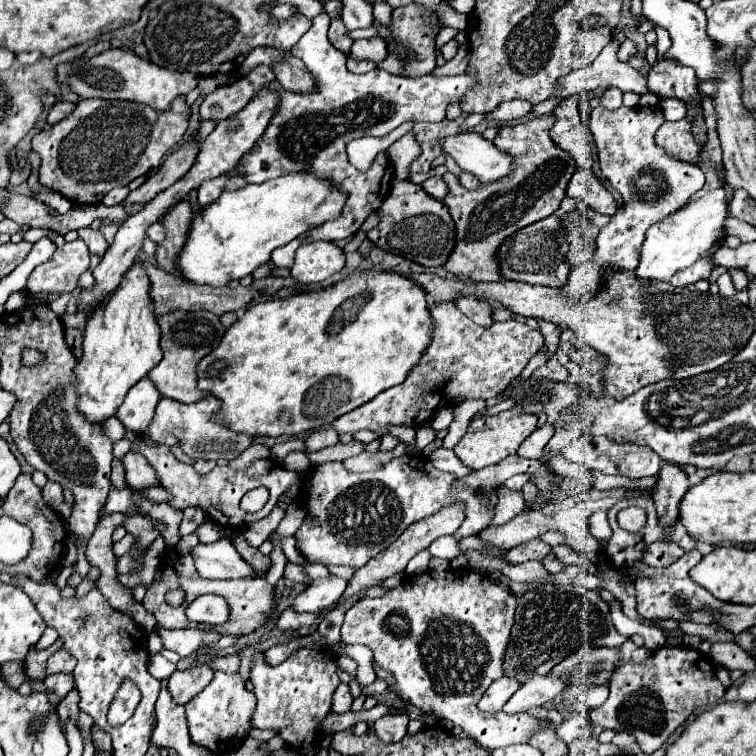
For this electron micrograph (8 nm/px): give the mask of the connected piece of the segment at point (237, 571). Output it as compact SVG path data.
M218 540L214 544L198 544L192 550L198 574L216 580L252 578L256 570L240 558L230 540Z

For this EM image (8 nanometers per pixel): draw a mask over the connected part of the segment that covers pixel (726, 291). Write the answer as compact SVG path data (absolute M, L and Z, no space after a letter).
M726 270L724 274L720 274L720 276L718 276L716 284L720 286L720 294L724 294L726 298L736 296L736 288L734 288L734 284L732 284L732 276L730 276L730 272L728 272L728 270Z

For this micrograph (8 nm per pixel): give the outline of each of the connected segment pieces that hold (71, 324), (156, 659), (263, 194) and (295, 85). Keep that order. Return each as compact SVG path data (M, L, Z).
M75 312L74 314L63 314L63 323L66 328L85 329L88 314L86 312Z
M150 654L150 660L148 660L148 670L154 678L158 680L164 680L168 676L172 676L172 672L176 670L176 666L172 662L168 662L164 656L160 654Z
M308 172L286 174L276 180L266 180L262 184L248 184L240 190L224 190L218 200L194 212L188 230L188 242L184 242L176 266L186 282L226 286L230 280L240 280L246 274L252 274L252 270L262 266L264 262L270 262L270 254L276 248L288 244L290 240L316 228L318 224L336 218L342 206L344 206L344 194L334 190L328 182L320 182L320 178L312 178L312 174Z
M288 54L284 60L276 60L272 64L272 70L276 74L276 80L292 92L312 92L314 90L312 74L304 68L300 58L292 54Z

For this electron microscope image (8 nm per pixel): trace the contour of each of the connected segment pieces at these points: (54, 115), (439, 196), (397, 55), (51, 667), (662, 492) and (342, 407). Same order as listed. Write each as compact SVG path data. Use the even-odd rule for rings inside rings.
M58 102L58 104L54 104L54 108L52 108L50 114L48 114L48 124L50 124L50 126L58 124L58 122L64 120L66 116L70 116L74 108L76 108L76 104L72 104L72 102Z
M432 176L430 180L426 180L426 182L422 184L422 188L424 188L426 194L430 194L430 196L436 198L436 200L444 200L444 196L448 194L446 182L444 182L442 178L438 178L438 176Z
M408 4L402 8L392 10L390 20L390 40L388 40L388 56L378 64L382 70L398 76L426 76L436 68L436 54L434 54L434 40L440 32L438 16L432 14L422 4Z
M60 648L56 650L50 658L48 658L48 674L54 674L54 672L72 672L76 666L76 658L66 650L66 648Z
M664 464L660 470L660 478L654 486L656 494L652 494L658 518L660 518L660 526L664 526L666 532L666 540L670 540L676 532L676 516L678 516L678 508L680 508L680 498L684 498L684 494L688 492L690 484L688 484L688 476L682 472L680 466L676 464Z
M382 270L380 272L354 272L354 274L346 276L342 282L338 282L336 286L320 290L320 292L292 294L288 298L274 298L274 300L252 304L244 312L244 316L240 320L236 320L226 330L226 334L222 336L218 348L214 348L208 356L204 356L202 362L196 366L198 388L214 394L222 402L220 410L212 416L212 422L220 422L224 428L228 428L236 434L248 434L248 436L258 434L258 436L274 436L274 438L278 438L278 436L298 436L298 434L304 434L304 432L310 432L310 430L316 430L316 428L322 428L322 426L334 422L342 414L366 404L368 400L378 396L382 390L404 382L408 372L412 370L412 366L416 366L416 362L420 360L424 348L428 346L430 330L432 330L432 318L430 318L430 312L428 312L426 294L424 294L424 290L420 290L420 286L416 286L406 276L400 276L400 274L394 274L394 272L382 272Z

